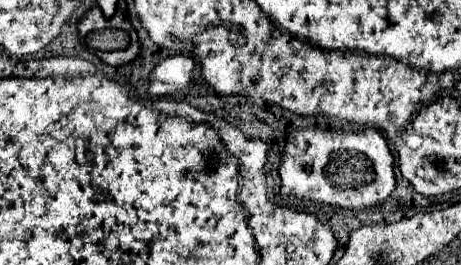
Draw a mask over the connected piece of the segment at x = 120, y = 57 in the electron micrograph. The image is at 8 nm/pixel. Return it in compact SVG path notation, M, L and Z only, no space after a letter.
M125 27L131 37L133 37L133 43L131 47L127 47L125 51L109 51L109 53L101 53L101 59L107 63L107 65L127 65L131 63L133 59L137 59L139 55L139 45L137 45L137 39L135 39L135 31L131 27Z

